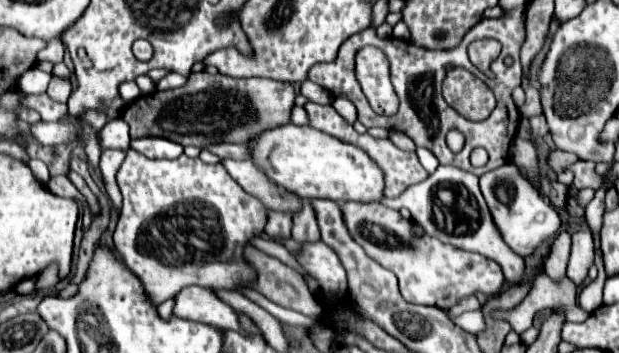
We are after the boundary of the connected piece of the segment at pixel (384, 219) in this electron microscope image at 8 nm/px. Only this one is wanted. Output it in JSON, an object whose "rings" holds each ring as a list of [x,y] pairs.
{"rings":[[[344,203],[342,217],[352,239],[364,247],[366,255],[398,277],[400,293],[408,303],[450,309],[460,297],[472,295],[476,291],[482,291],[490,297],[496,295],[504,285],[502,269],[492,259],[486,259],[480,253],[450,247],[448,243],[442,243],[430,235],[416,239],[410,233],[412,221],[402,219],[398,211],[380,203]]]}

